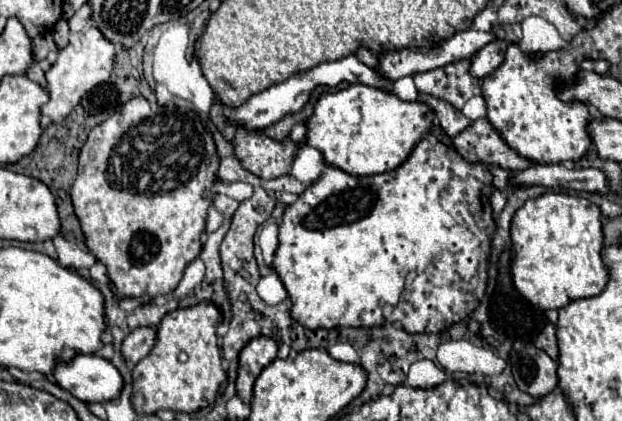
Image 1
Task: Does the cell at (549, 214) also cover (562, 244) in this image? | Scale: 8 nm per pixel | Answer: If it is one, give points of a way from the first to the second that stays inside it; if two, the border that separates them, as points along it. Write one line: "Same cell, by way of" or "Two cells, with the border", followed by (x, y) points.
Same cell, by way of (559, 229)

